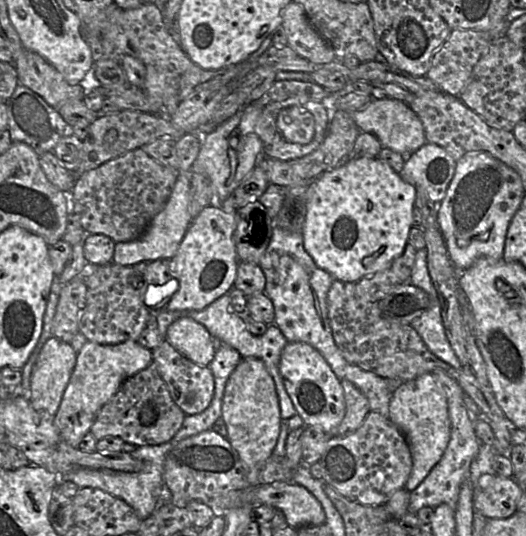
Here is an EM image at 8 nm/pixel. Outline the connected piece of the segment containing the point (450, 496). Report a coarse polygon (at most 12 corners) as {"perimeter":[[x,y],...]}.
{"perimeter":[[447,400],[450,440],[408,511],[455,509],[480,448],[464,402]]}

